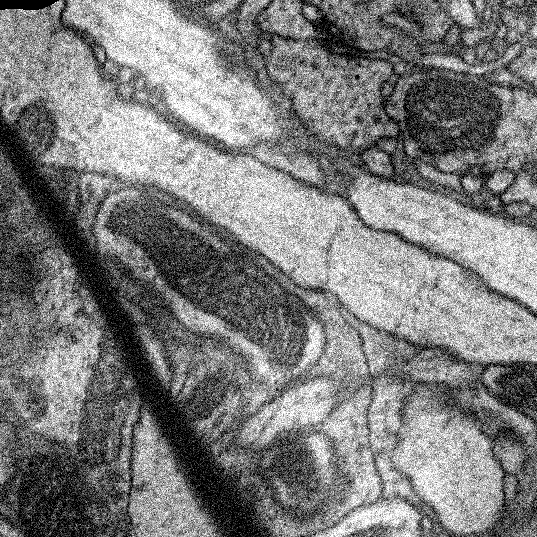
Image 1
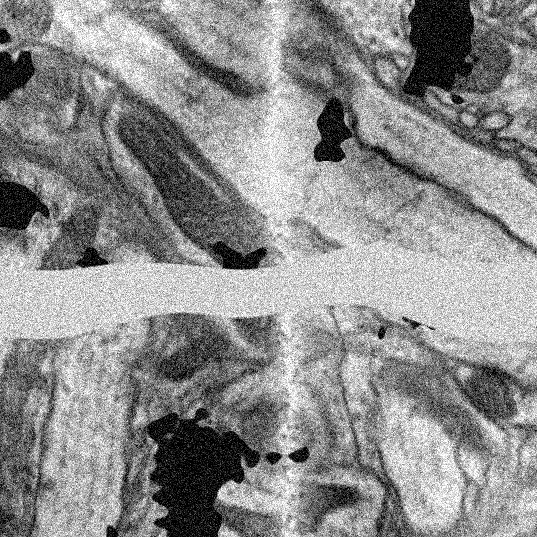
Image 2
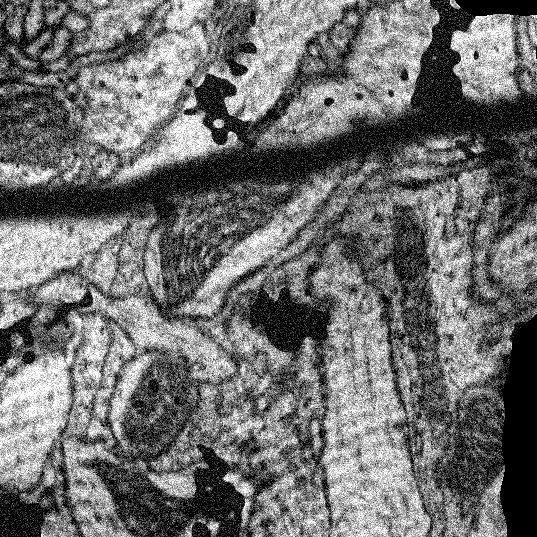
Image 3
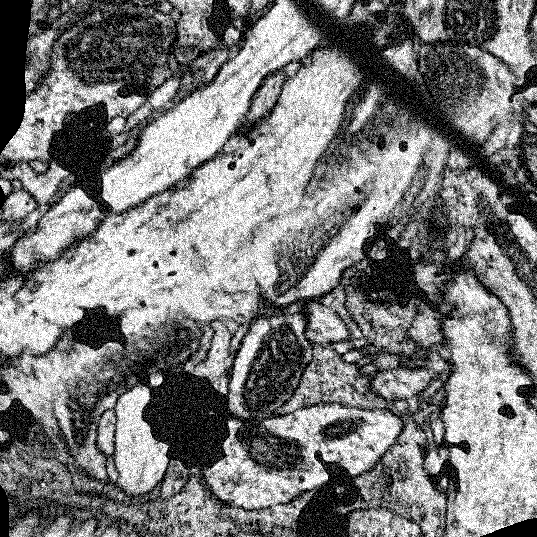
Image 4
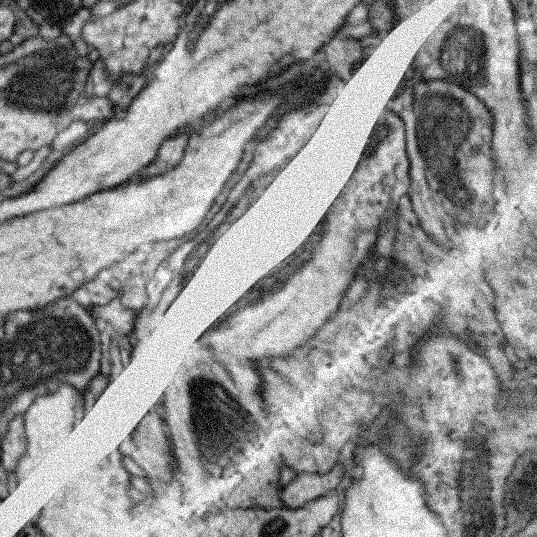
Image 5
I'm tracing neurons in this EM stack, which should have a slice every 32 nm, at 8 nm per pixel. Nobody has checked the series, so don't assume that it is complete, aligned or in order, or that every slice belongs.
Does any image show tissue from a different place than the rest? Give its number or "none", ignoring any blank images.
none

